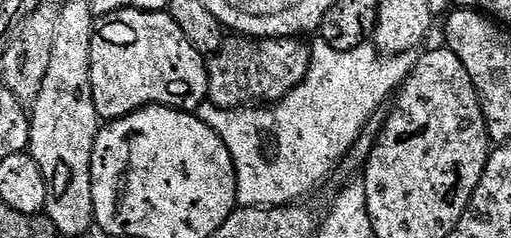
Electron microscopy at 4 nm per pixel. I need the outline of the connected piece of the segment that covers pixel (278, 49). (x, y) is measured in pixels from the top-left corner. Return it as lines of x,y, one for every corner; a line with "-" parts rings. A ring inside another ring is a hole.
235,35
224,40
222,49
210,56
207,64
208,102
219,108
242,106
243,99
252,102
278,102
304,79
308,71
308,46
298,38
256,39

